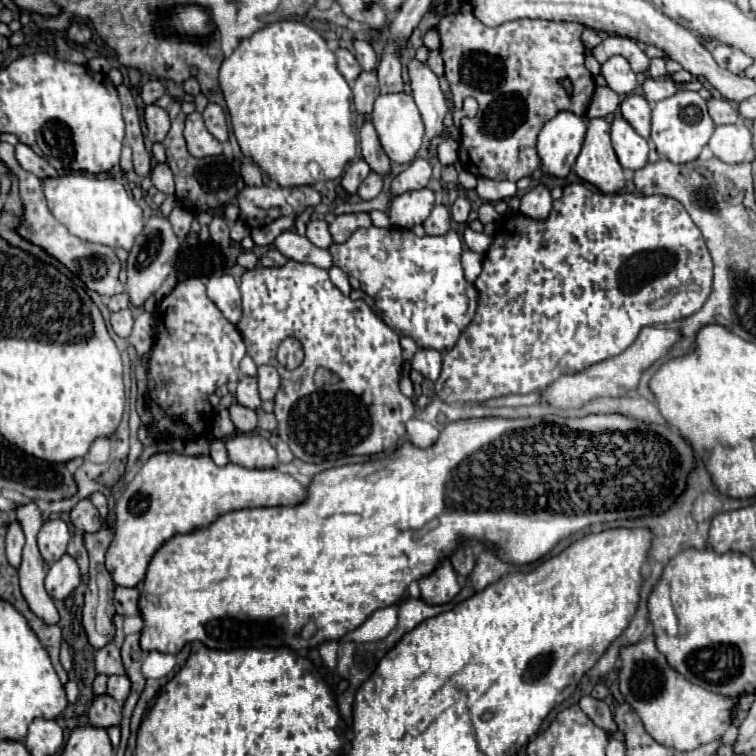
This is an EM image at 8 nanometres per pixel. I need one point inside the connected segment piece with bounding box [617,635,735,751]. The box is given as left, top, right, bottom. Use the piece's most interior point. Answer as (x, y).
(683, 716)

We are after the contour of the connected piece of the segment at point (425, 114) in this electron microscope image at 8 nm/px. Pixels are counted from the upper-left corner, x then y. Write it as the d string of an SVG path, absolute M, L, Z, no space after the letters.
M411 59L407 63L407 69L413 97L427 129L427 137L435 137L441 133L443 117L449 111L445 97L439 89L439 77L429 69L427 63L421 63L417 59Z

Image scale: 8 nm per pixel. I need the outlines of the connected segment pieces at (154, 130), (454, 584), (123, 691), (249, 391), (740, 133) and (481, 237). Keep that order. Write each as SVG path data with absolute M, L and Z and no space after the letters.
M147 105L145 107L145 125L147 125L147 137L153 143L161 143L169 131L167 111L157 105Z
M447 557L435 567L431 575L419 579L419 587L421 587L421 599L431 605L449 603L461 589L457 581L457 573Z
M113 675L113 677L109 677L109 681L107 681L107 693L109 693L119 705L123 705L123 701L127 699L129 687L131 687L131 681L129 681L127 675Z
M241 377L237 383L237 401L253 411L259 413L261 407L261 399L259 399L259 391L257 391L257 379L255 377Z
M743 121L723 127L717 125L709 139L709 149L725 163L743 163L751 149L751 131Z
M465 227L463 241L465 241L465 245L467 245L471 251L481 253L481 255L483 255L483 253L487 251L487 247L491 245L491 237L487 237L485 233L475 233L475 231L469 229L469 227Z

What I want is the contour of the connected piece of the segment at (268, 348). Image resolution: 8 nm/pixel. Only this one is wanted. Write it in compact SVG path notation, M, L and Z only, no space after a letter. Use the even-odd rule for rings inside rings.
M287 261L283 267L257 265L255 269L245 271L241 297L243 315L235 327L241 333L255 365L273 365L281 375L281 387L273 399L273 415L279 423L279 437L291 447L297 459L321 463L347 455L373 455L393 449L399 443L399 439L405 435L405 423L415 415L413 399L399 391L403 365L399 335L391 331L391 327L387 327L363 299L351 301L331 283L325 269L297 261ZM287 337L295 337L305 351L303 365L293 371L281 367L275 359L279 343ZM317 367L331 369L339 377L339 383L333 385L335 389L317 389L313 383Z

